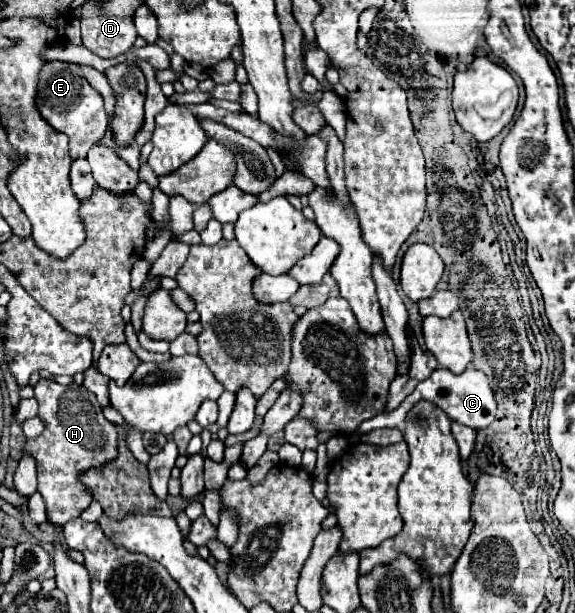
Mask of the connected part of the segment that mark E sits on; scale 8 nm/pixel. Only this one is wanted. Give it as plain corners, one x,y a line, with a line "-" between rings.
47,62
39,76
37,90
37,106
41,116
59,132
69,136
69,154
71,158
85,158
89,148
97,144
109,126
109,116
103,108
103,96
89,86
89,82
81,76
79,64
69,62

